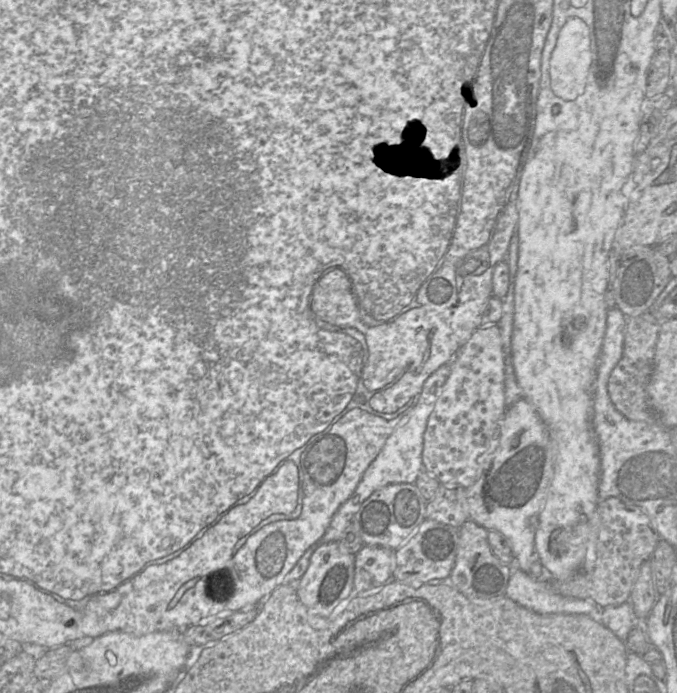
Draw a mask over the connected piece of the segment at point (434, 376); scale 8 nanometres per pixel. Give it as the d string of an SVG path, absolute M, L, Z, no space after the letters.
M444 363L433 371L423 383L421 392L415 404L407 411L397 424L392 434L386 440L384 446L364 472L352 495L340 505L335 512L324 535L311 545L301 556L292 570L285 576L284 583L298 583L306 572L313 552L321 545L329 542L338 542L346 527L352 522L354 515L360 509L362 503L376 490L390 485L400 483L415 483L419 473L423 470L422 450L424 433L431 412L446 383L451 371L451 365Z

